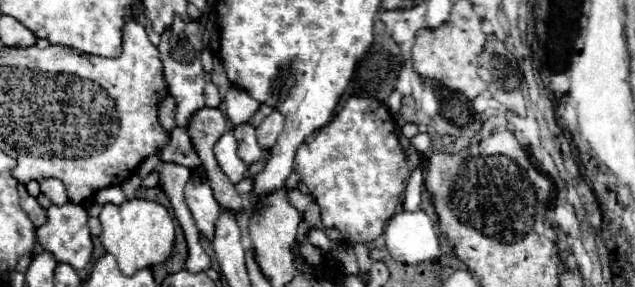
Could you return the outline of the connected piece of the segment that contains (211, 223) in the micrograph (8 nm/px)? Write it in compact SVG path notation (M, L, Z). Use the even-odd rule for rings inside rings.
M190 177L188 185L184 189L184 195L186 195L186 203L194 215L198 231L208 241L212 241L212 229L216 227L216 217L220 217L220 205L216 203L216 199L212 195L210 185L198 181L196 177Z

